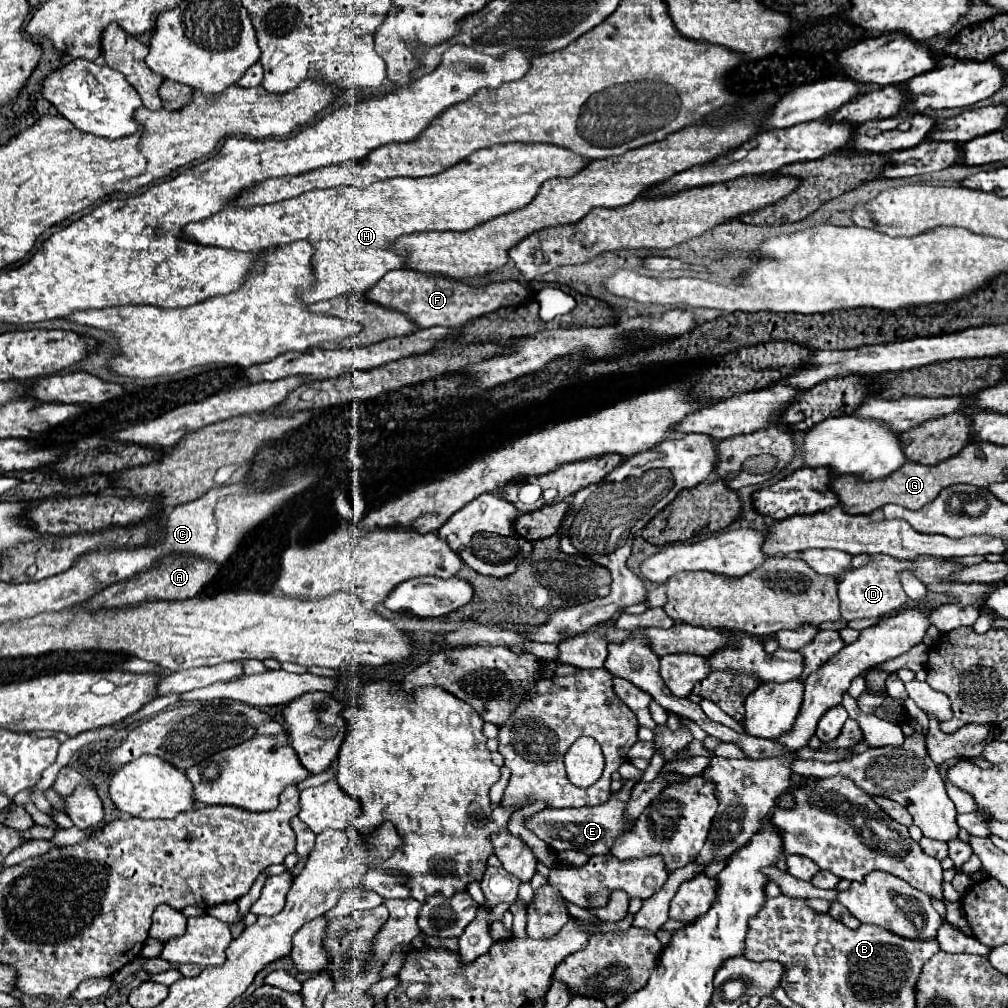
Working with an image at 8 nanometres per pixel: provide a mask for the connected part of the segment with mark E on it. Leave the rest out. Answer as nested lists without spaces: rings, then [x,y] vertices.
[[[622,787],[610,795],[610,799],[596,807],[564,807],[564,809],[542,809],[526,821],[526,827],[546,841],[554,851],[582,851],[586,855],[610,853],[610,847],[622,833],[632,833],[636,821],[626,817],[626,805],[630,801],[630,787]]]

